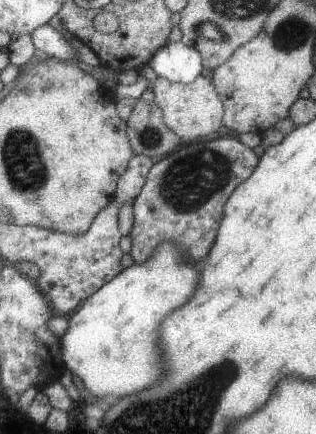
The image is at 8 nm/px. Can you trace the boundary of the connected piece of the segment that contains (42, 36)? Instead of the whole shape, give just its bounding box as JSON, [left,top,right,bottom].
[31,23,79,62]

